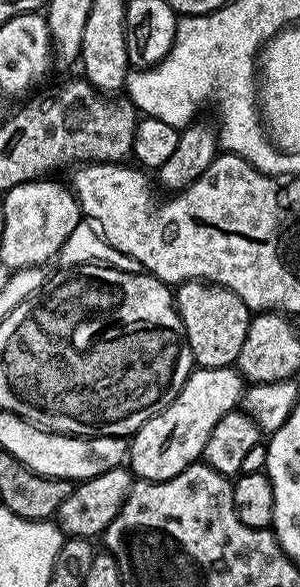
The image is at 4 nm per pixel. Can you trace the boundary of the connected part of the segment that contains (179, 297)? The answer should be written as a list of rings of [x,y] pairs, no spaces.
[[[187,280],[174,289],[173,295],[175,309],[185,326],[195,364],[200,368],[232,367],[237,354],[241,354],[242,344],[245,343],[245,334],[253,315],[251,309],[228,288],[222,288],[219,284],[208,284],[206,280]]]

